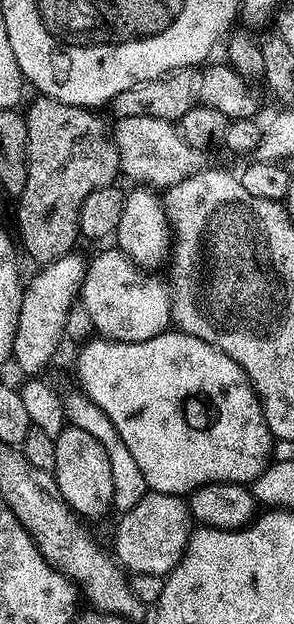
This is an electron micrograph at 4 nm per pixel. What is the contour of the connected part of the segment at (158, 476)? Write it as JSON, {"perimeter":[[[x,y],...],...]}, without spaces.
{"perimeter":[[[169,330],[146,342],[137,344],[117,344],[115,340],[93,338],[81,348],[84,349],[81,350],[80,357],[76,360],[76,376],[80,379],[79,387],[104,411],[106,418],[110,418],[110,422],[114,422],[114,430],[118,430],[120,440],[126,446],[126,450],[130,450],[130,454],[134,454],[134,462],[138,462],[138,470],[142,470],[142,478],[146,478],[151,491],[165,492],[171,496],[184,496],[207,484],[248,486],[263,474],[273,459],[274,437],[272,431],[268,429],[260,399],[250,378],[242,370],[242,366],[238,366],[238,362],[234,362],[234,358],[222,354],[222,350],[210,346],[210,342],[202,342],[202,338],[194,338],[179,330]]]}

